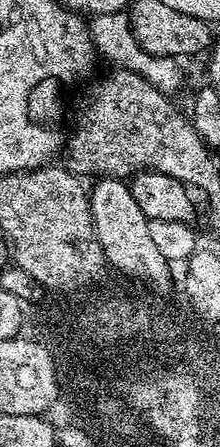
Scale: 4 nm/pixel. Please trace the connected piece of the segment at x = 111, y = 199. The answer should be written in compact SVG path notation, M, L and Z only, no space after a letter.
M98 179L98 184L91 188L89 205L91 206L91 214L93 215L93 225L95 226L95 234L99 246L103 246L106 261L110 265L113 264L125 276L130 276L133 280L146 280L151 287L157 292L165 292L169 288L169 265L170 261L159 250L159 246L155 246L154 239L151 238L148 229L149 217L143 214L143 210L139 210L139 202L135 202L132 187L124 180Z

